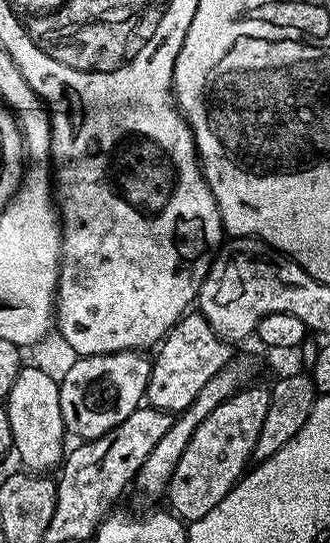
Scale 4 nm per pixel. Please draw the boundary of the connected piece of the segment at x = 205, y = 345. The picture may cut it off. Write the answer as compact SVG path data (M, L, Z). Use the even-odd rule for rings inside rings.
M187 312L162 339L153 355L145 401L158 410L181 412L188 408L216 372L232 359L231 343L218 335L199 312Z

